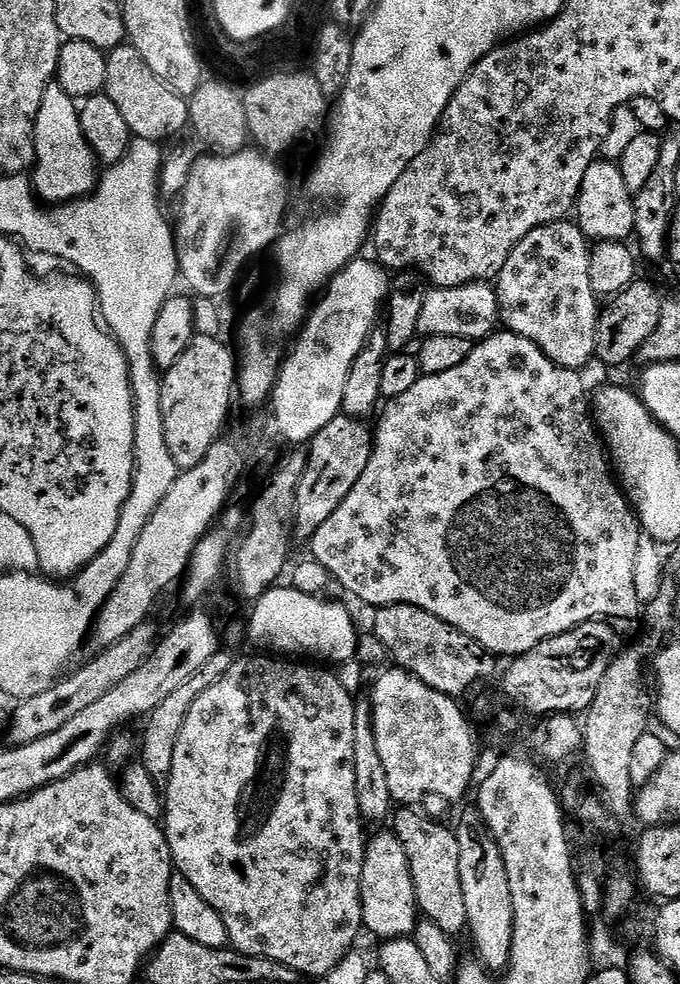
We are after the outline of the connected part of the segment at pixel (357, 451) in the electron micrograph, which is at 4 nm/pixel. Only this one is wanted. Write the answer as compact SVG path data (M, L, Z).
M338 415L334 422L322 426L318 434L307 445L306 470L302 474L302 482L296 491L296 526L294 536L297 541L311 542L314 534L338 506L354 490L354 482L362 478L362 470L366 470L366 462L370 462L374 432L363 420L355 420L353 416Z

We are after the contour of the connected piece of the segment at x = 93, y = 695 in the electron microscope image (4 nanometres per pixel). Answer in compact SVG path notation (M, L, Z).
M146 622L138 626L122 638L122 642L114 642L114 646L99 649L98 654L93 660L88 660L73 676L65 675L48 687L45 692L38 694L29 700L21 700L15 705L16 713L12 716L12 721L8 724L8 741L7 743L13 748L26 746L30 742L38 742L38 738L46 738L46 734L54 734L54 730L66 726L70 718L75 718L82 714L82 710L87 710L89 706L94 706L114 686L119 686L129 674L134 674L146 658L156 648L158 643L158 632L152 622Z

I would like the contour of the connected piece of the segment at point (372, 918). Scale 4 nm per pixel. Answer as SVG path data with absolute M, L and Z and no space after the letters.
M391 830L380 832L367 841L362 862L362 918L364 928L380 936L381 941L402 940L413 935L418 921L414 882L410 874L410 862L402 842L398 842L396 833Z

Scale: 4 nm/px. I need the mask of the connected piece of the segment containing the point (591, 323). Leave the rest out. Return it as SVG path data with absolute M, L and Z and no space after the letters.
M567 219L557 220L555 224L530 230L530 234L514 246L506 258L506 266L502 266L494 281L500 303L500 324L507 331L537 344L555 364L563 368L584 370L588 363L593 363L596 354L596 324L600 321L601 309L590 286L589 251L590 241L579 224Z

